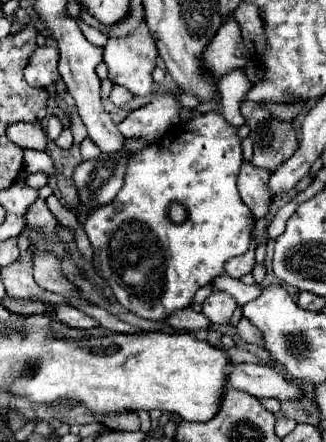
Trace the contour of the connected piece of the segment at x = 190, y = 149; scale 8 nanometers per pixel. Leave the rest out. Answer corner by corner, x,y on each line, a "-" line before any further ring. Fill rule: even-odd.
209,111
207,115
175,125
159,141
131,157
121,191
111,203
97,207
85,221
85,233
93,245
93,267
111,285
117,301
125,309
143,319
165,321
173,309
189,307
197,289
223,275
227,259
249,251
255,217
235,187
241,161
243,151
237,129
219,111
-
171,203
185,207
187,217
183,223
175,223
169,217

